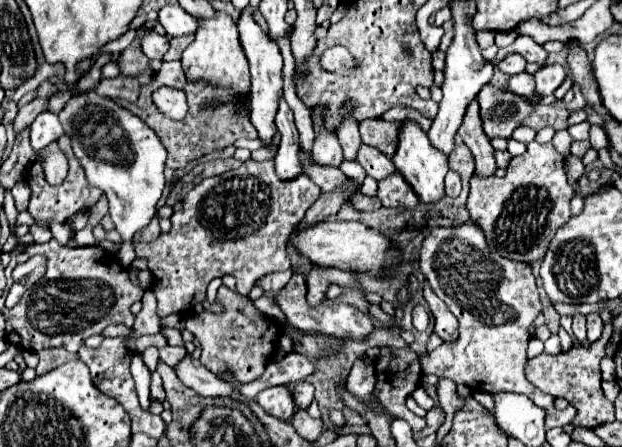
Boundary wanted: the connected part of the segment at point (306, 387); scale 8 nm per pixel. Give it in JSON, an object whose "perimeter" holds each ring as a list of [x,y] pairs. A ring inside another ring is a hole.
{"perimeter":[[[298,382],[294,388],[294,402],[306,410],[312,402],[312,394],[314,394],[314,386],[310,382]]]}

